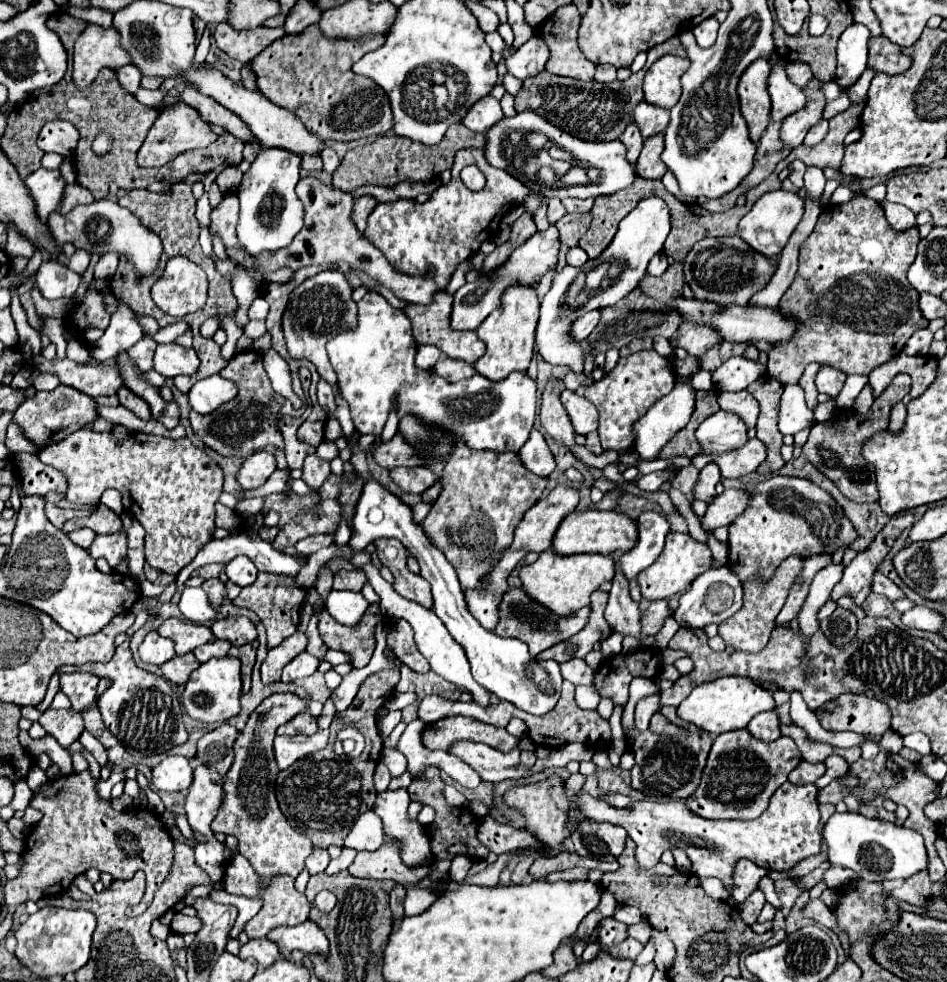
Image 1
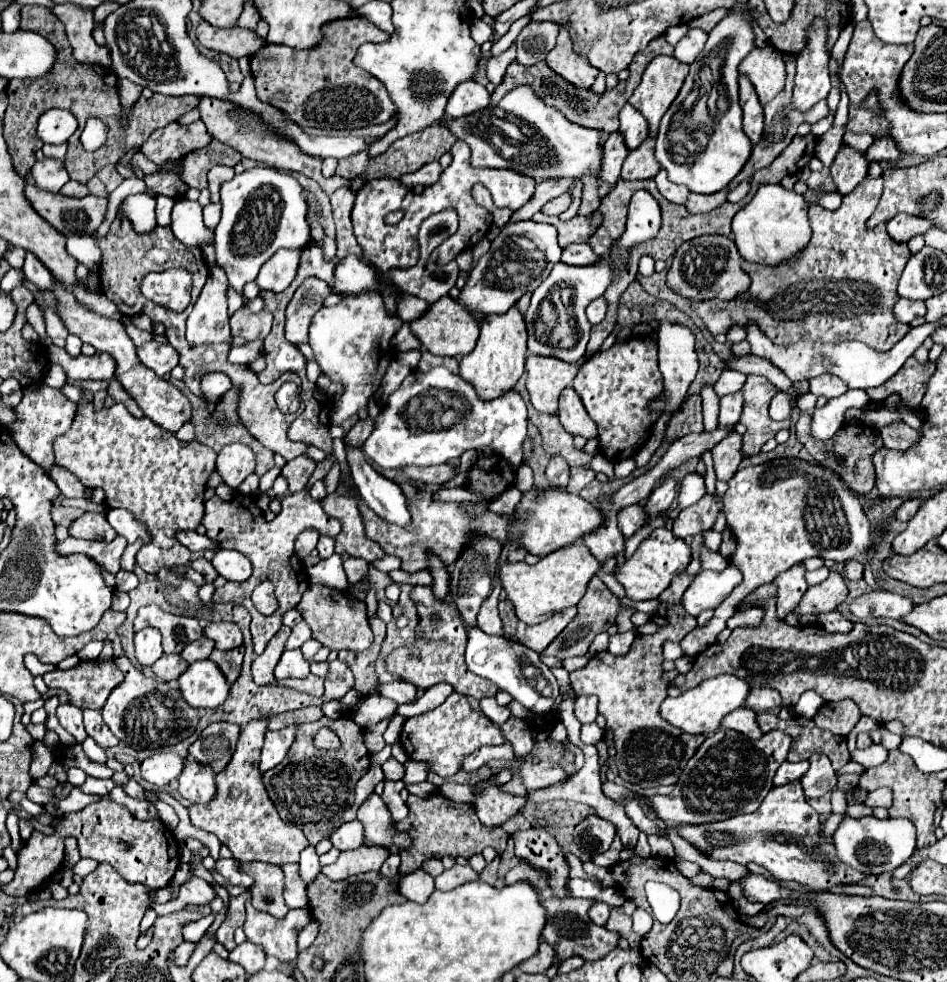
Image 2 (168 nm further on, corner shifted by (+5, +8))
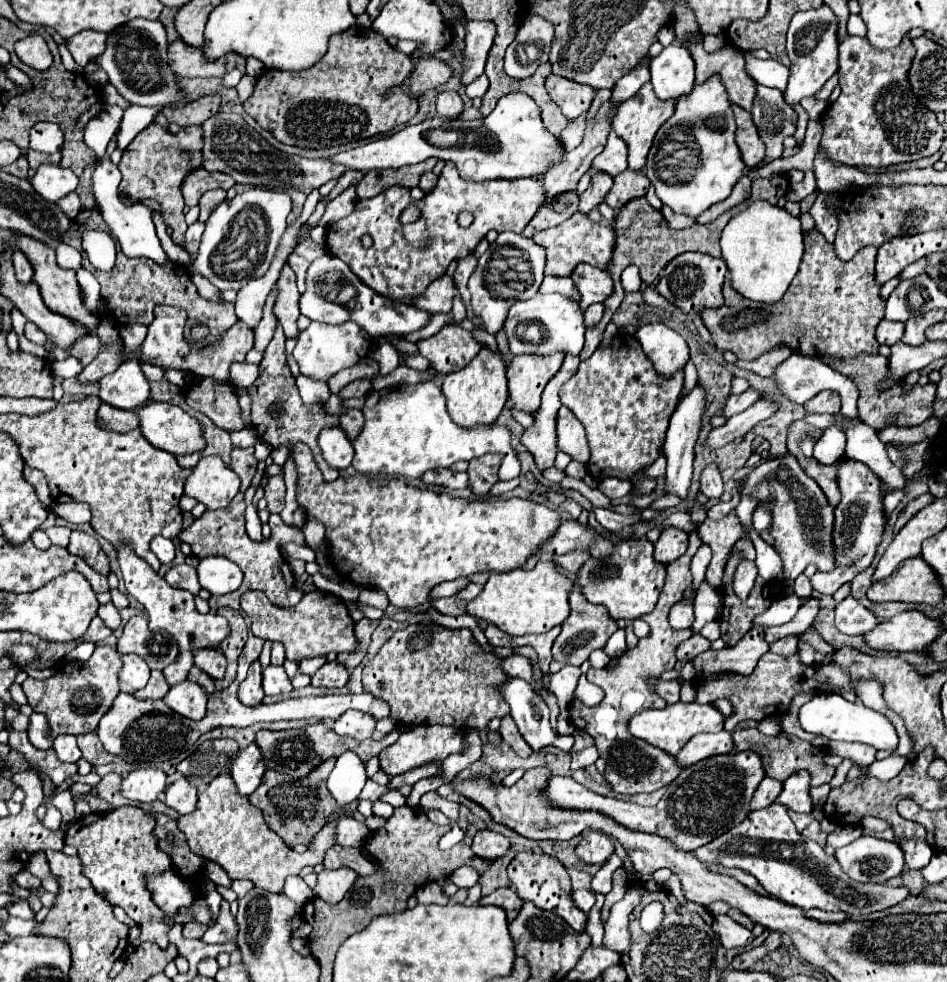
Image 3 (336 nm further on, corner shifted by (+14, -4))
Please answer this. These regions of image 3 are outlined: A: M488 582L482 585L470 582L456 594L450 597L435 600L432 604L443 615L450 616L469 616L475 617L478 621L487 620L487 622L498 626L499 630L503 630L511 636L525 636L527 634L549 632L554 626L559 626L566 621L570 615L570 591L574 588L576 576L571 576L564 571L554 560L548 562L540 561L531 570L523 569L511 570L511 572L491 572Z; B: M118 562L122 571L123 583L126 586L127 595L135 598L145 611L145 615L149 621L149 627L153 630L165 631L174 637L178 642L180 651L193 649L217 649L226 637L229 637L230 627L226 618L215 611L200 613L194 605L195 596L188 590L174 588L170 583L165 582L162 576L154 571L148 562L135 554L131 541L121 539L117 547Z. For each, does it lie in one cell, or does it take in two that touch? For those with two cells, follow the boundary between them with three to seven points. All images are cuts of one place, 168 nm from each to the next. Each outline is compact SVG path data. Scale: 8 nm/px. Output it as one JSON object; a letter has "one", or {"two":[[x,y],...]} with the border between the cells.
{"A":{"two":[[483,587],[473,600],[465,605],[467,613]]},"B":"one"}

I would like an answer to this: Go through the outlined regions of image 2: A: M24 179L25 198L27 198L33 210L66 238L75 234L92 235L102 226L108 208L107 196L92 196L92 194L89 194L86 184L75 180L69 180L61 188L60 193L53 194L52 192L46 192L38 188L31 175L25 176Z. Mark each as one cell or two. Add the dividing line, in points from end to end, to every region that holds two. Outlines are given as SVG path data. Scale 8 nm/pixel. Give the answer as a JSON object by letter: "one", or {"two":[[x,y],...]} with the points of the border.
{"A":{"two":[[60,193],[74,197],[88,195]]}}

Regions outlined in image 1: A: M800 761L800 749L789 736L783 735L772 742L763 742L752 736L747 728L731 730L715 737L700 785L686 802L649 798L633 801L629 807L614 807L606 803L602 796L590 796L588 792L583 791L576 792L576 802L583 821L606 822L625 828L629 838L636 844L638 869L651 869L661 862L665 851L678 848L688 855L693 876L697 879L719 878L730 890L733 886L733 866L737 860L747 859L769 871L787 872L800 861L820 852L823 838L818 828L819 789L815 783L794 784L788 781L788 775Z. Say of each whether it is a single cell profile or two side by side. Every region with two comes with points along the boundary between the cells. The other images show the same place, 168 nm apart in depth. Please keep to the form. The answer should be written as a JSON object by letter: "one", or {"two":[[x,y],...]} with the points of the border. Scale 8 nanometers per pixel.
{"A":{"two":[[787,781],[773,792],[765,808],[753,818],[702,817],[695,814],[686,802]]}}

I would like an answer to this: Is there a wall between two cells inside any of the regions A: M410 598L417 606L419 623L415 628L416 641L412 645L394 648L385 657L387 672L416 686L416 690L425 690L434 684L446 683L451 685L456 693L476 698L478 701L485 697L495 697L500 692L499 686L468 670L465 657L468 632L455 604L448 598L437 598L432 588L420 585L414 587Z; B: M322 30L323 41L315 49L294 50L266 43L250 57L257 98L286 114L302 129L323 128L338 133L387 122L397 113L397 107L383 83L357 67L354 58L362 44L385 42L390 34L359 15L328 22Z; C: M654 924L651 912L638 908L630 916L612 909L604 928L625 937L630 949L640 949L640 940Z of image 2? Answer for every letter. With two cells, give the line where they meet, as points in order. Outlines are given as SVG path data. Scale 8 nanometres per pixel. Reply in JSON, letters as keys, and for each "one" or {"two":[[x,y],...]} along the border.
{"A":"one","B":"one","C":{"two":[[630,916],[631,928],[641,937]]}}

